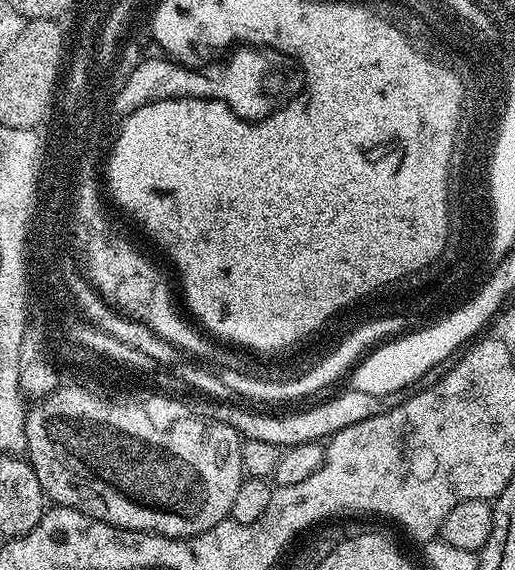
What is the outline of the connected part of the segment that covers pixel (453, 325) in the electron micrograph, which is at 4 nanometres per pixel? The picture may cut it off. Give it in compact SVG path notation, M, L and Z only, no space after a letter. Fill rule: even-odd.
M455 317L455 321L443 321L426 333L406 332L382 342L366 354L350 374L350 384L357 391L369 391L369 395L389 395L393 391L401 391L401 387L413 383L413 379L421 379L429 367L441 363L447 355L466 346L475 336L475 325L463 325L459 317Z

